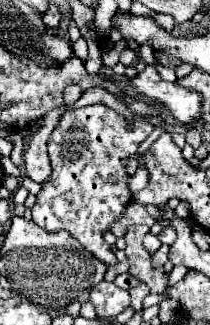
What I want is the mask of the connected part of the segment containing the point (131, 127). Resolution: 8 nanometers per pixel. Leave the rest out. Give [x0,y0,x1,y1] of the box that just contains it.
[32,104,154,266]

